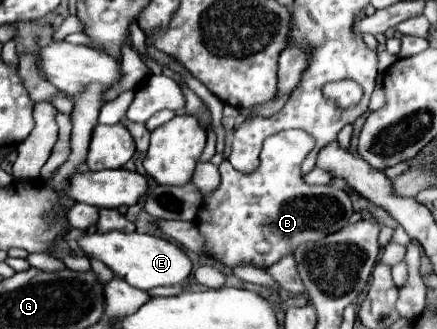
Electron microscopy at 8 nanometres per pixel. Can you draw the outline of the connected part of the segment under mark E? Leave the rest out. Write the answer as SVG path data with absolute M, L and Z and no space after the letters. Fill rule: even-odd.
M108 231L108 233L86 233L80 239L80 247L86 251L88 257L96 257L106 263L116 277L122 277L132 287L138 289L154 289L164 285L178 285L184 283L192 271L192 261L188 255L176 245L156 235L142 235L142 233L122 233L122 231Z

